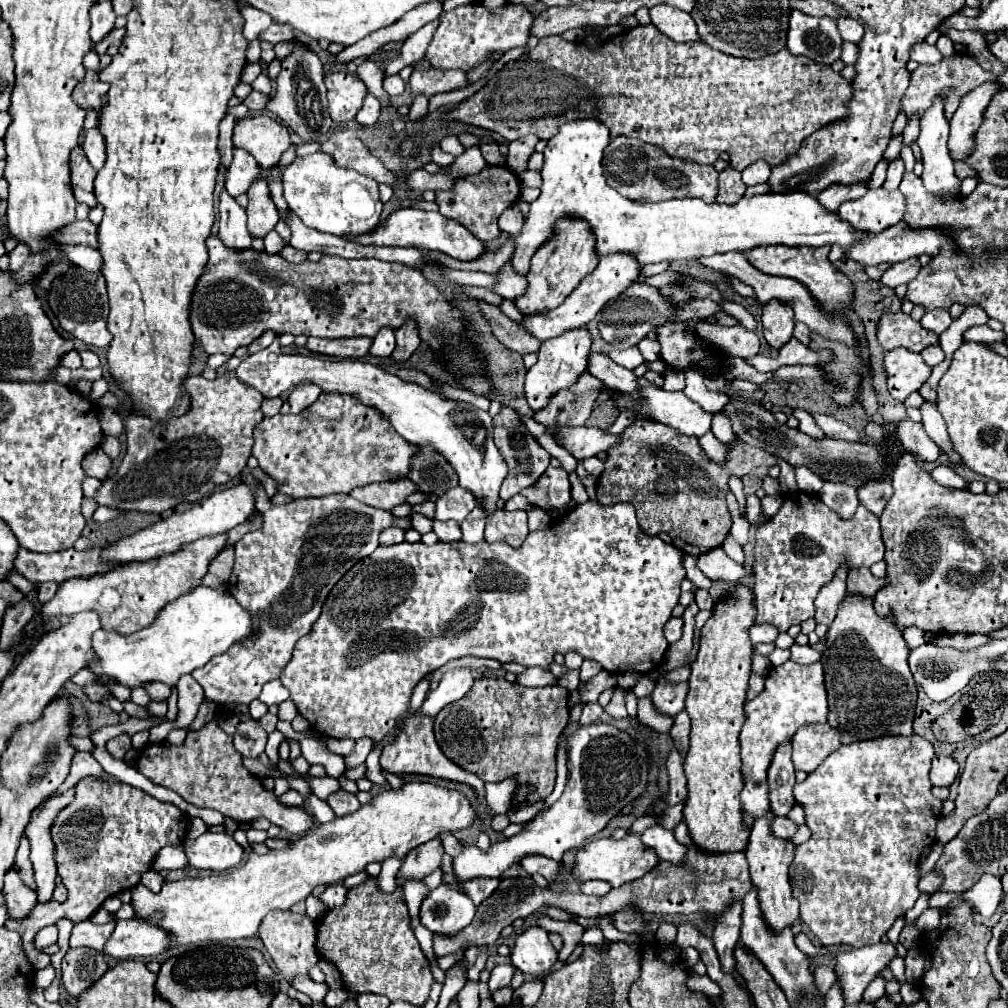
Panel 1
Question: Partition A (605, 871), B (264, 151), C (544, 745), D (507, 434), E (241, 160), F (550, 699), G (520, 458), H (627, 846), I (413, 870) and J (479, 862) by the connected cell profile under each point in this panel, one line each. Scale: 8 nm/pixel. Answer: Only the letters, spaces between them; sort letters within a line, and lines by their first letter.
A H
B
C F
D G
E
I
J

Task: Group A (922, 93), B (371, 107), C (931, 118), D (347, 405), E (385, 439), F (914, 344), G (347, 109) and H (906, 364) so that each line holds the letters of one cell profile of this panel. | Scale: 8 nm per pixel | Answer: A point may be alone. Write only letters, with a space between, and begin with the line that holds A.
A
B
C
D E
F
G
H

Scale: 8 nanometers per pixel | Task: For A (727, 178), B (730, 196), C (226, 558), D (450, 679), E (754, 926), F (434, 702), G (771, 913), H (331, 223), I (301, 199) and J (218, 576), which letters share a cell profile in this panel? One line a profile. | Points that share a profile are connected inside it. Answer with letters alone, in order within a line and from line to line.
A B
C J
D F
E
G
H I

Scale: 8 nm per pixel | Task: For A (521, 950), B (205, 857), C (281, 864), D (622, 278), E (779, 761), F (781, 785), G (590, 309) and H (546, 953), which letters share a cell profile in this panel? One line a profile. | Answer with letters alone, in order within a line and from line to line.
A H
B
C
D G
E F

